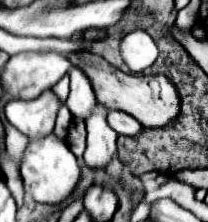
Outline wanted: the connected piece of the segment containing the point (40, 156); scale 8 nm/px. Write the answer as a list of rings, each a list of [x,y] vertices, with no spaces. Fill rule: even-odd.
[[[54,133],[46,135],[42,141],[30,143],[26,147],[20,173],[22,173],[22,179],[24,179],[24,189],[34,197],[34,201],[48,203],[48,205],[62,203],[72,193],[72,189],[76,187],[76,183],[80,179],[78,159],[68,149],[68,145],[60,137],[56,137]]]

